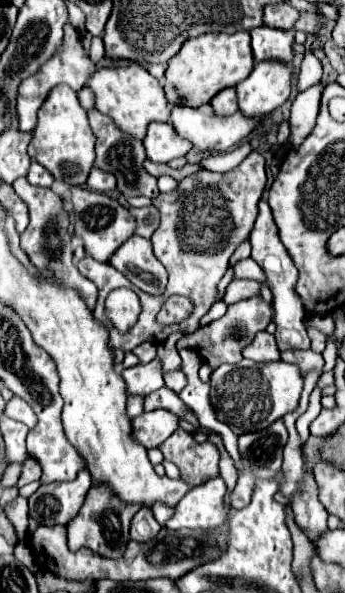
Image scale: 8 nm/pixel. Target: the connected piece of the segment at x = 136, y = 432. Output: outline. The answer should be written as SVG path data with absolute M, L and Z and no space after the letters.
M165 409L141 413L135 419L131 419L131 435L145 449L159 447L167 437L173 435L177 427L177 417Z

